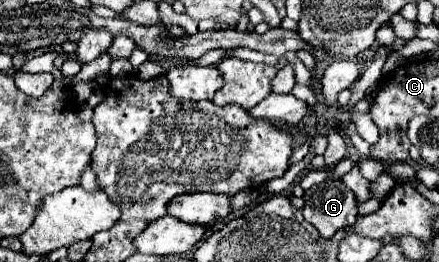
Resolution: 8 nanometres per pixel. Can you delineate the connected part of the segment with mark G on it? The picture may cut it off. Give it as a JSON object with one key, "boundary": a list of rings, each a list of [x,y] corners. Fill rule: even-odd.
{"boundary":[[[338,179],[304,191],[302,199],[306,199],[302,207],[304,219],[318,229],[322,239],[330,239],[338,229],[356,223],[356,197]]]}

